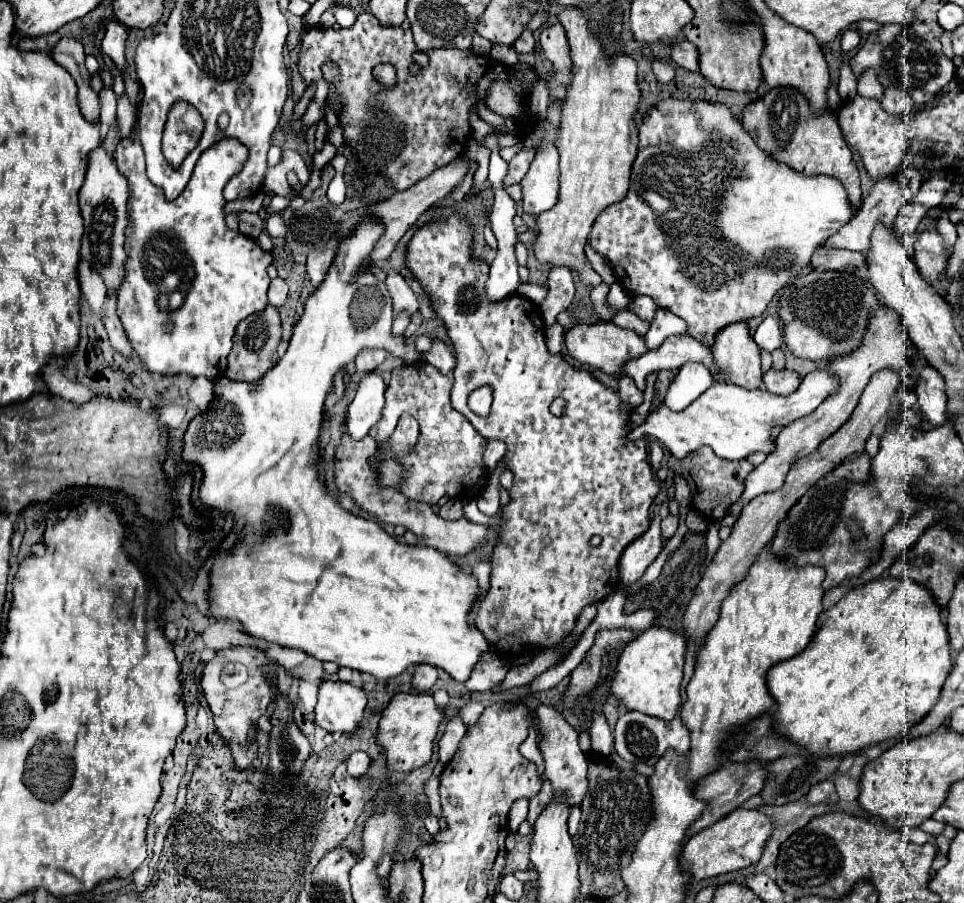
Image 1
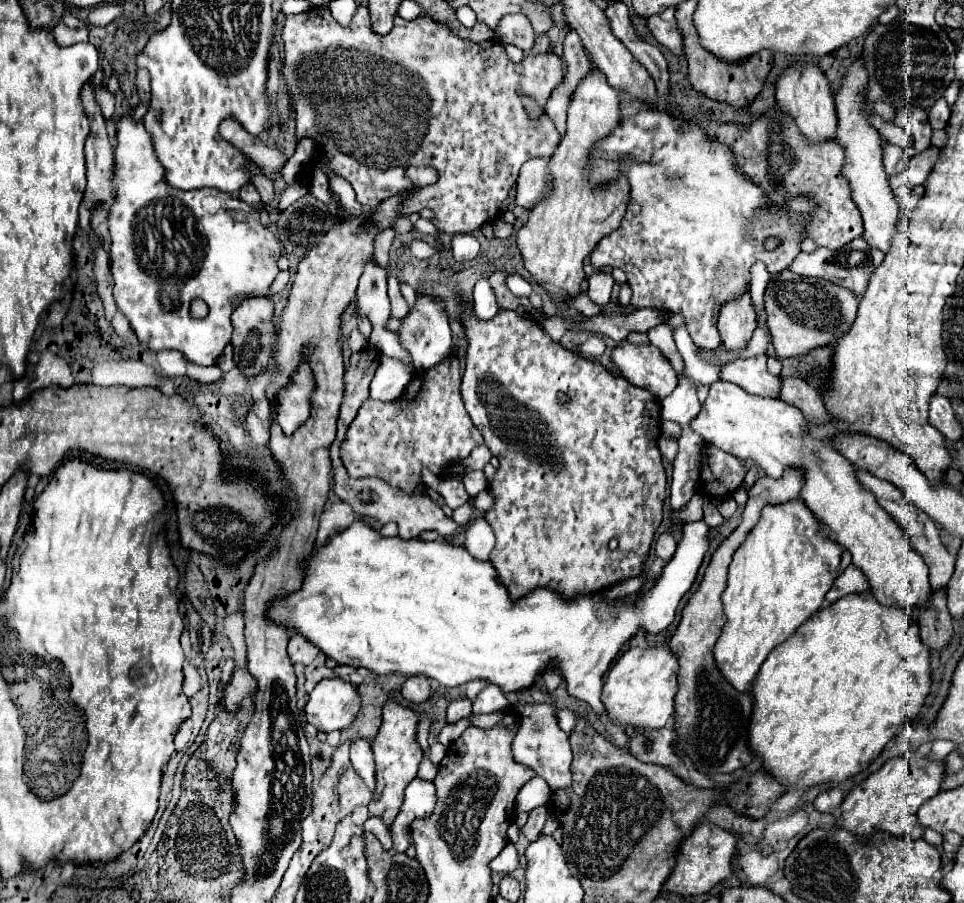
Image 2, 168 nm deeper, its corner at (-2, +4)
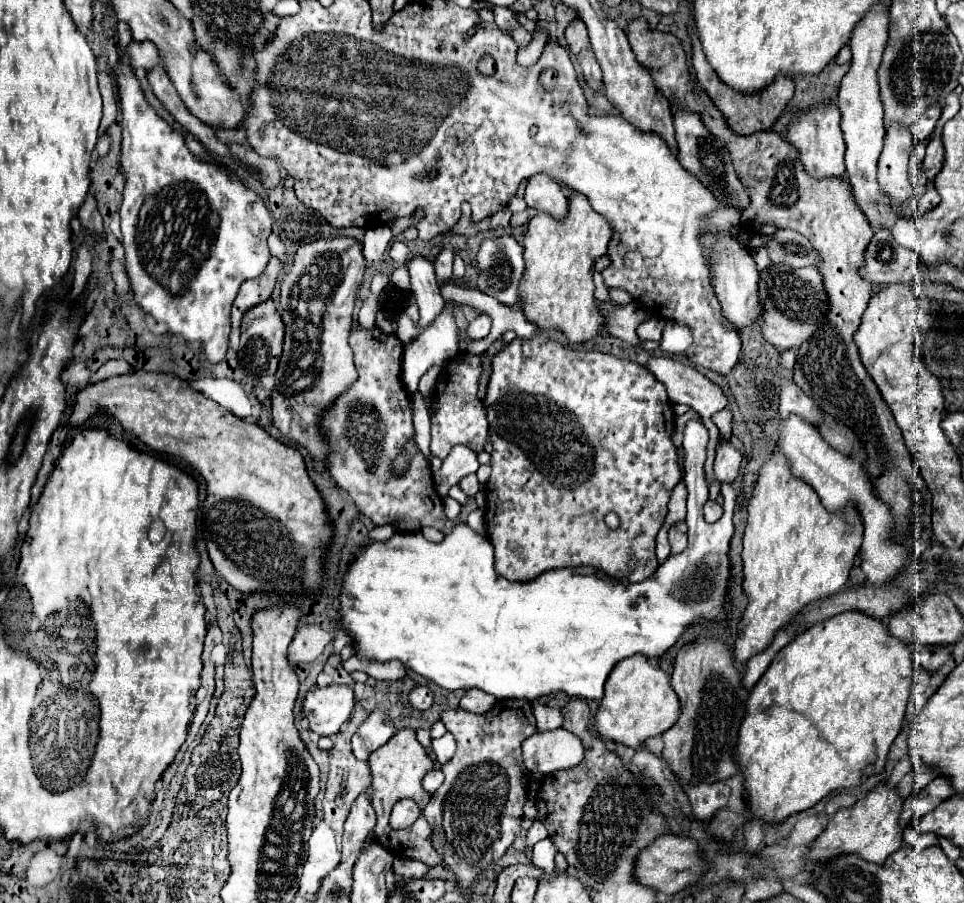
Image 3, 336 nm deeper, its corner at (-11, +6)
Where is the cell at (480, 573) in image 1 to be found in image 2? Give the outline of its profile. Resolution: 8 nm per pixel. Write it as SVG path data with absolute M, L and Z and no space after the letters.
M476 518L474 522L470 522L464 534L466 534L466 550L474 558L486 562L494 548L494 532L490 524L484 518Z

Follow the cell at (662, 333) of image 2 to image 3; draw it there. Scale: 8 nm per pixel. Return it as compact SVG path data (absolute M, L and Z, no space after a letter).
M729 442L717 444L717 458L715 458L715 478L719 482L733 482L737 478L741 464L741 452L733 448Z

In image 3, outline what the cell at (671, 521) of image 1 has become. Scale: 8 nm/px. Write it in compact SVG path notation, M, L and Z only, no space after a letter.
M709 500L709 502L705 504L705 520L707 520L707 522L717 522L721 516L723 516L721 504L717 504L715 500Z

